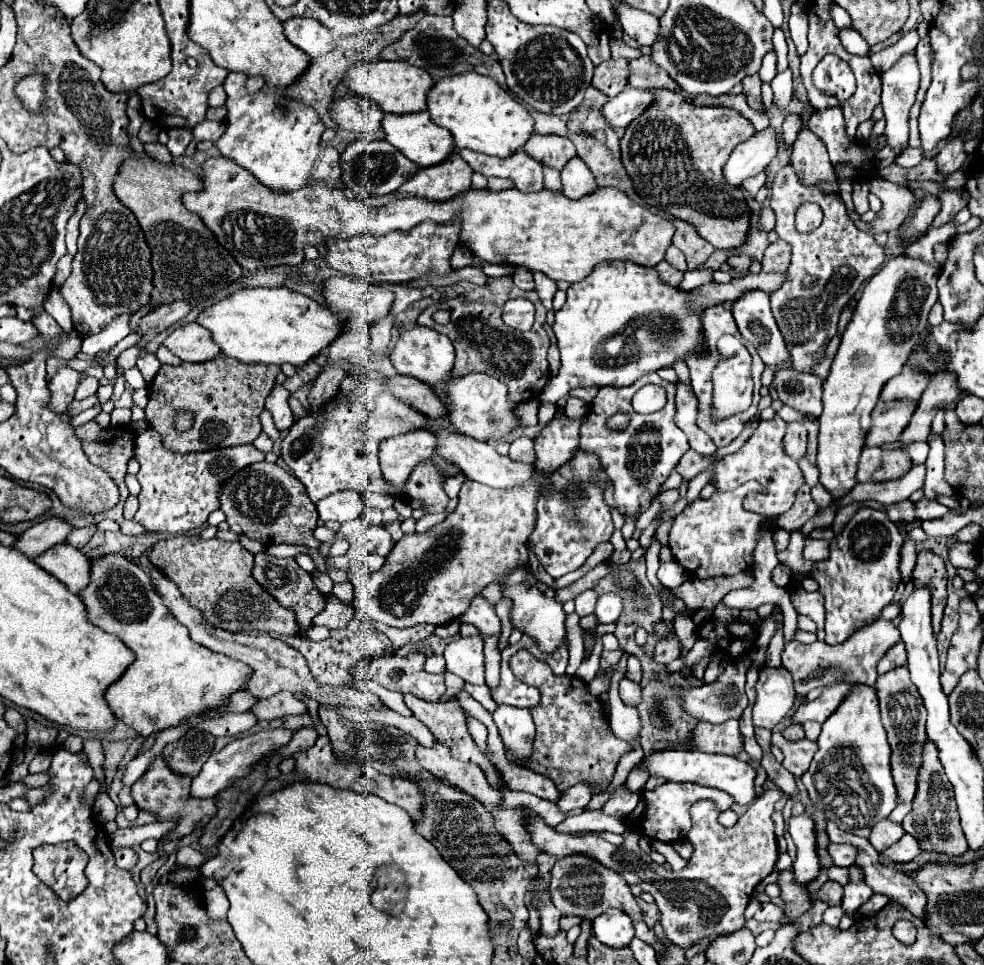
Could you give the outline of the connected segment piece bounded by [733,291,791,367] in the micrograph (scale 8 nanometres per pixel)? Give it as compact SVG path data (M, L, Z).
M751 291L743 295L737 305L733 305L733 317L739 333L757 347L757 353L765 365L791 365L791 355L775 323L769 297L765 293Z

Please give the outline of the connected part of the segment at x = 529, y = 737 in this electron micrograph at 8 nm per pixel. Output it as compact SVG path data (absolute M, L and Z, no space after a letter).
M499 705L493 713L493 719L499 727L505 749L513 755L513 761L527 767L527 763L531 761L535 737L535 723L531 719L531 713L527 709Z

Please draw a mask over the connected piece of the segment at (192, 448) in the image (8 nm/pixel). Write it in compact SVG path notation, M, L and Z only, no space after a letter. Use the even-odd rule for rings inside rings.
M227 355L207 363L181 363L179 367L161 365L159 373L147 387L147 421L151 429L161 435L163 447L173 453L195 453L253 443L253 439L261 433L259 413L263 411L265 397L275 385L277 373L281 373L277 365L241 363ZM183 409L193 411L195 423L189 431L179 433L173 429L171 421L175 419L175 413Z

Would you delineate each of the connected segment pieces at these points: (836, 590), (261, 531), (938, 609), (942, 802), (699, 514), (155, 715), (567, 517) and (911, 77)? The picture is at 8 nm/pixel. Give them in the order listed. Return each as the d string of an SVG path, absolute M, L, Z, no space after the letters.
M861 509L843 529L843 533L835 535L831 541L831 557L827 561L815 563L817 569L813 571L813 579L821 585L821 593L825 597L825 643L837 645L849 639L855 631L861 627L877 621L881 617L881 611L885 605L889 605L895 597L895 591L901 583L901 573L899 573L899 561L901 561L901 545L903 537L897 529L895 523L887 519L883 511L877 509Z
M261 461L239 471L223 485L219 499L231 531L239 535L247 535L265 547L277 543L303 545L309 549L321 547L321 543L313 537L319 519L315 503L307 497L303 483L275 463Z
M921 551L917 555L917 563L913 569L915 585L931 585L931 605L933 605L933 633L937 635L941 629L943 609L947 601L947 571L941 557L931 551Z
M929 739L923 745L923 763L917 775L917 793L913 799L911 813L903 819L903 829L907 835L919 841L921 853L939 853L947 857L959 857L965 853L965 837L959 825L959 813L955 809L953 789L937 757L937 747Z
M747 483L727 493L713 493L711 499L697 499L693 505L675 519L669 533L669 549L683 569L699 579L735 575L747 571L753 565L753 549L757 545L763 527L773 527L771 521L743 509L743 497L747 495Z
M59 543L37 557L35 563L57 577L75 595L91 583L79 595L87 607L89 621L123 639L135 653L135 663L129 665L121 681L107 689L107 701L117 719L139 731L139 735L149 737L163 729L177 727L193 715L223 707L233 693L247 689L253 671L237 659L191 641L187 629L171 617L159 593L151 587L147 573L133 561L111 553L99 557L91 565L87 555L69 543Z
M579 449L551 475L549 487L541 493L537 503L537 527L525 543L551 577L561 577L579 569L599 543L611 539L611 509L603 501L607 481L607 473L603 471L597 455L585 449Z
M915 51L903 55L891 69L881 73L883 93L881 93L881 107L885 111L887 127L887 143L901 153L901 147L907 145L909 129L907 117L909 109L915 103L915 93L919 89L919 65Z

